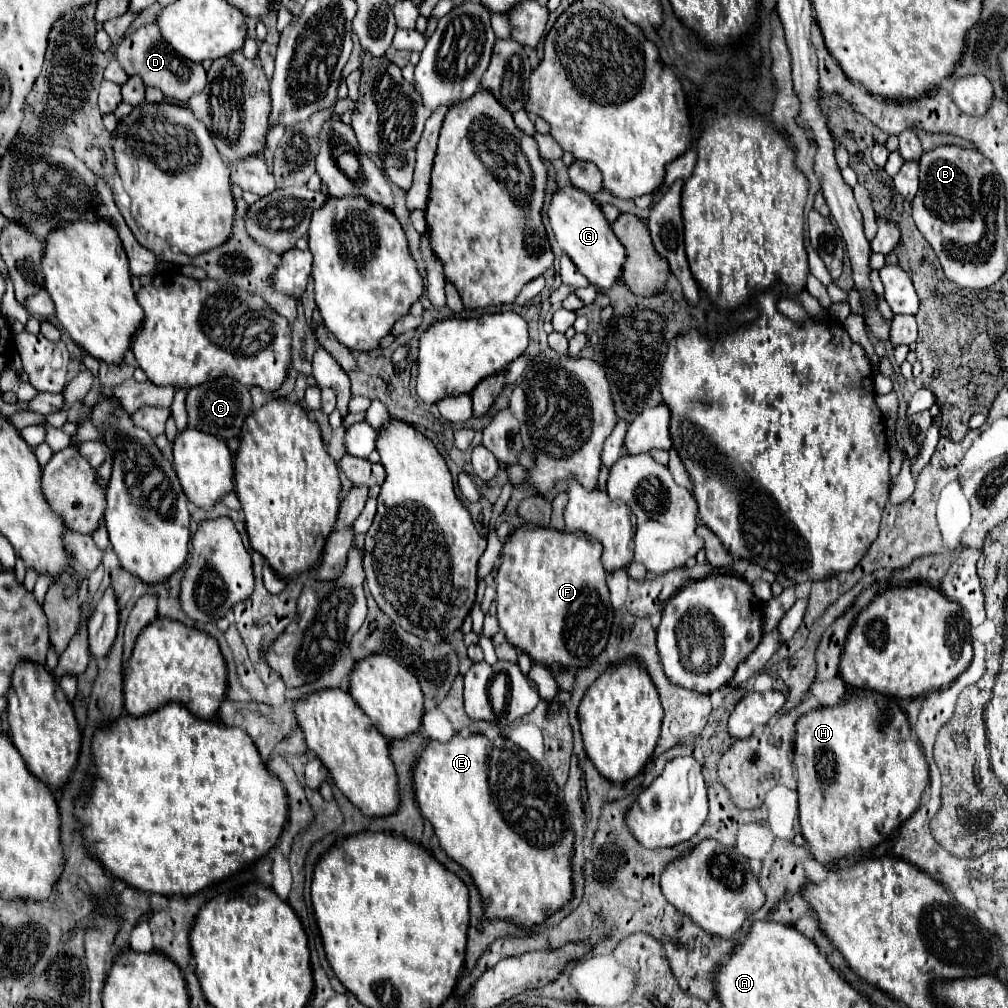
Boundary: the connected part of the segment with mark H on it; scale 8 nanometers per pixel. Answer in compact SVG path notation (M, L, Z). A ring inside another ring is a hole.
M850 689L848 697L834 707L806 713L796 723L794 767L798 773L800 829L814 859L837 864L872 850L886 840L920 807L922 791L928 785L928 763L920 745L912 739L906 713L894 699L862 689Z

